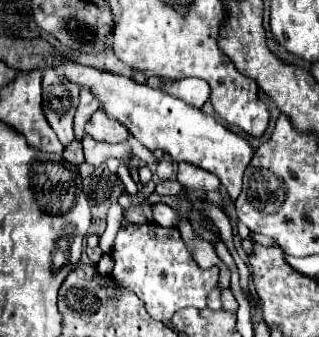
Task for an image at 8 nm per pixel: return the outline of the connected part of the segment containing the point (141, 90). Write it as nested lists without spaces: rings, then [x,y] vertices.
[[[68,64],[64,66],[62,74],[80,86],[88,86],[98,96],[102,104],[100,108],[106,110],[106,114],[112,116],[114,120],[122,122],[130,130],[130,134],[150,152],[160,148],[174,162],[190,162],[198,168],[216,174],[220,182],[226,186],[230,198],[232,200],[238,198],[242,188],[242,174],[254,154],[252,144],[244,136],[228,130],[216,118],[204,114],[202,110],[170,94],[164,94],[162,90],[148,88],[146,84],[136,84],[126,76],[106,74],[100,72],[98,68],[82,64]]]

